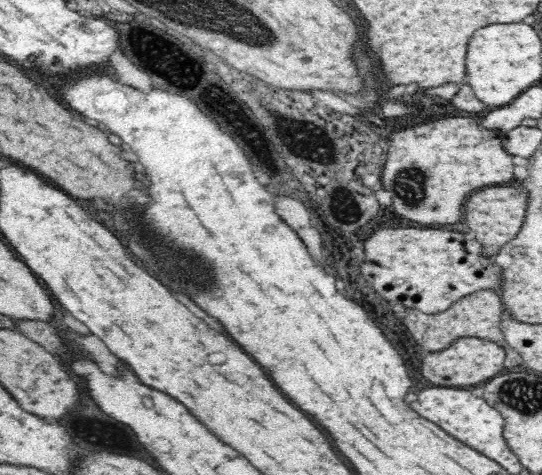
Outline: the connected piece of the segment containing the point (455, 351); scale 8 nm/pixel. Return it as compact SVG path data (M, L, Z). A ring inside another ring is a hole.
M461 337L442 351L423 352L421 374L439 386L463 386L479 389L503 370L505 351L502 344L477 337Z

